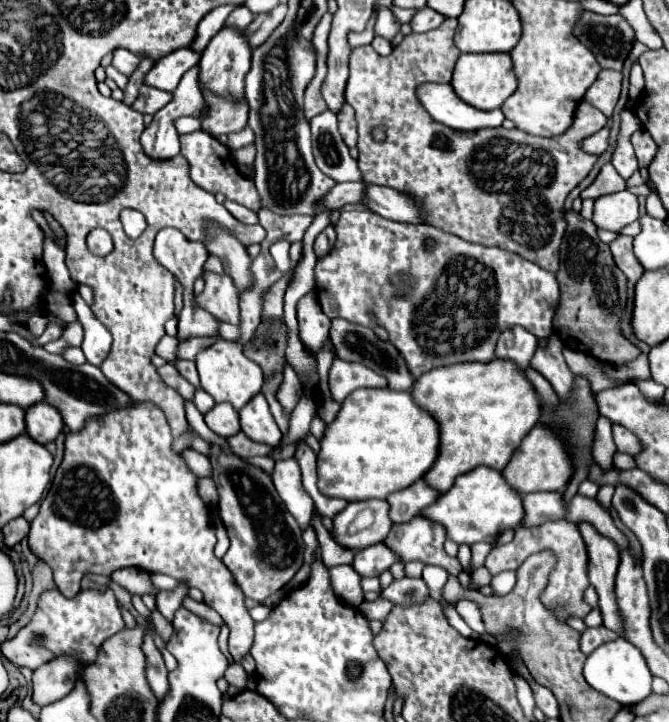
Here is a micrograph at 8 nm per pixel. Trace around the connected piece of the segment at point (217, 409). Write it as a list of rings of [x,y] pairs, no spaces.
[[[219,403],[215,405],[207,415],[205,415],[207,427],[221,435],[221,437],[231,437],[239,433],[239,413],[231,407],[231,403]]]

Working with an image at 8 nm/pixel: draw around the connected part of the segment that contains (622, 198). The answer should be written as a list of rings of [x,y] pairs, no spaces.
[[[629,191],[599,197],[595,201],[595,209],[593,209],[593,217],[591,217],[591,221],[595,223],[597,229],[607,229],[613,233],[619,233],[625,225],[629,225],[637,219],[639,219],[637,197]]]

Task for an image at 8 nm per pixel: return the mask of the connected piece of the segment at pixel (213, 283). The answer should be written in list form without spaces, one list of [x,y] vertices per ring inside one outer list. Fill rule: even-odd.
[[[203,273],[205,289],[195,295],[199,307],[209,311],[215,319],[237,325],[239,323],[239,291],[227,273]]]

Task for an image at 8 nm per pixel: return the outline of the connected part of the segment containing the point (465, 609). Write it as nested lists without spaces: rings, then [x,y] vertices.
[[[462,599],[456,605],[456,610],[463,621],[475,631],[475,633],[485,633],[485,627],[483,627],[483,619],[481,619],[481,611],[479,611],[479,605],[475,605],[475,601],[469,601],[469,599]]]

